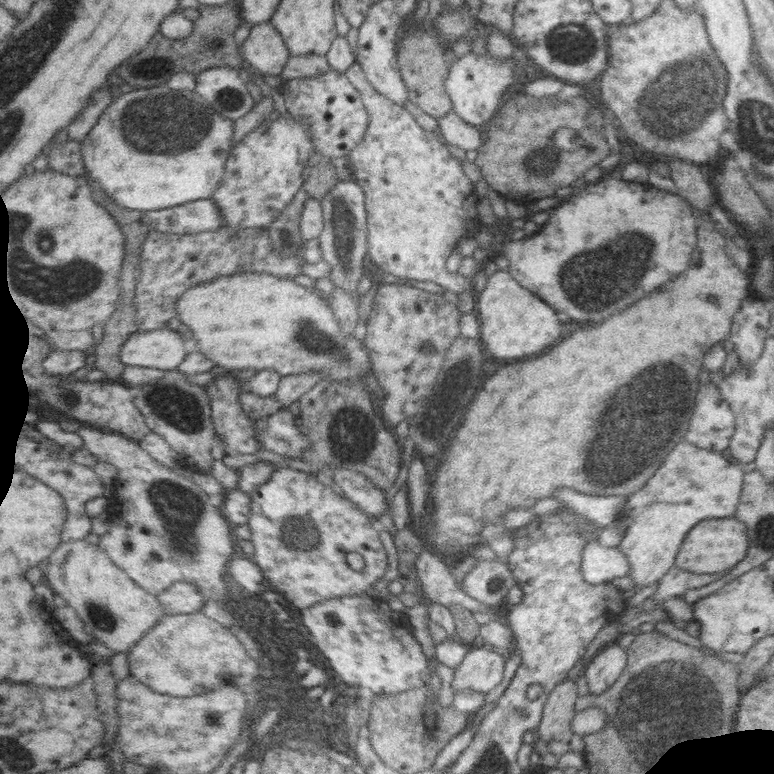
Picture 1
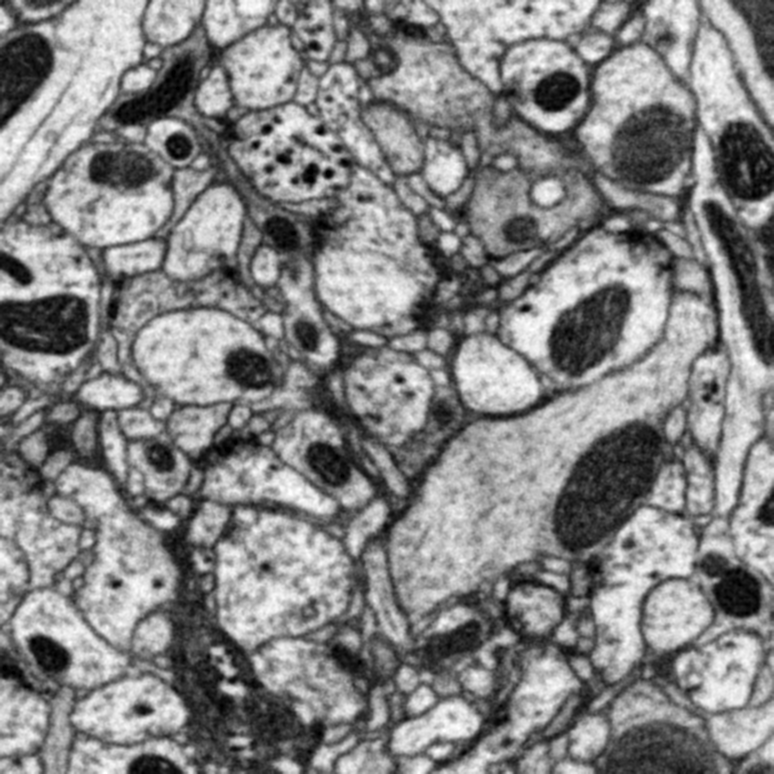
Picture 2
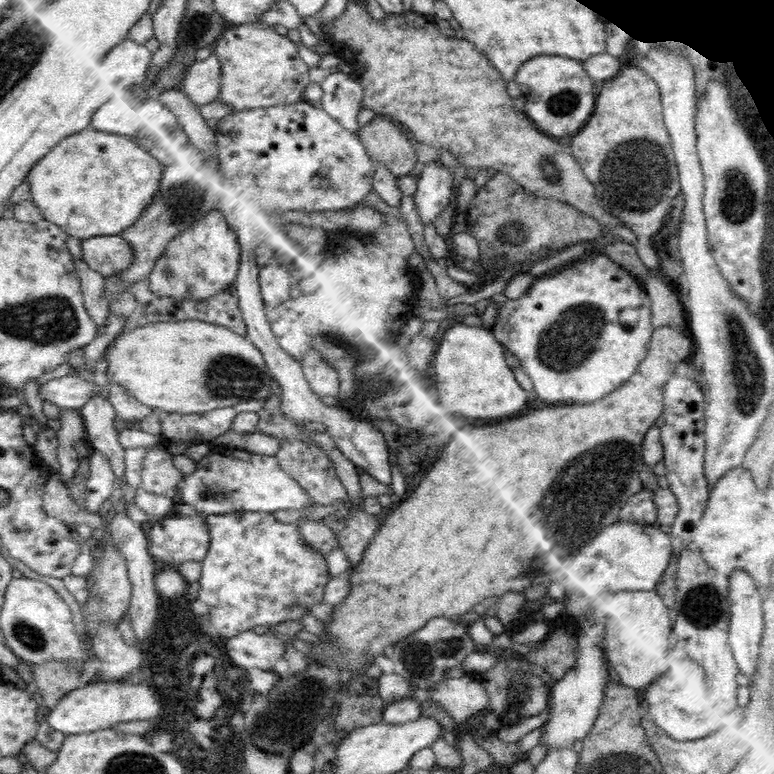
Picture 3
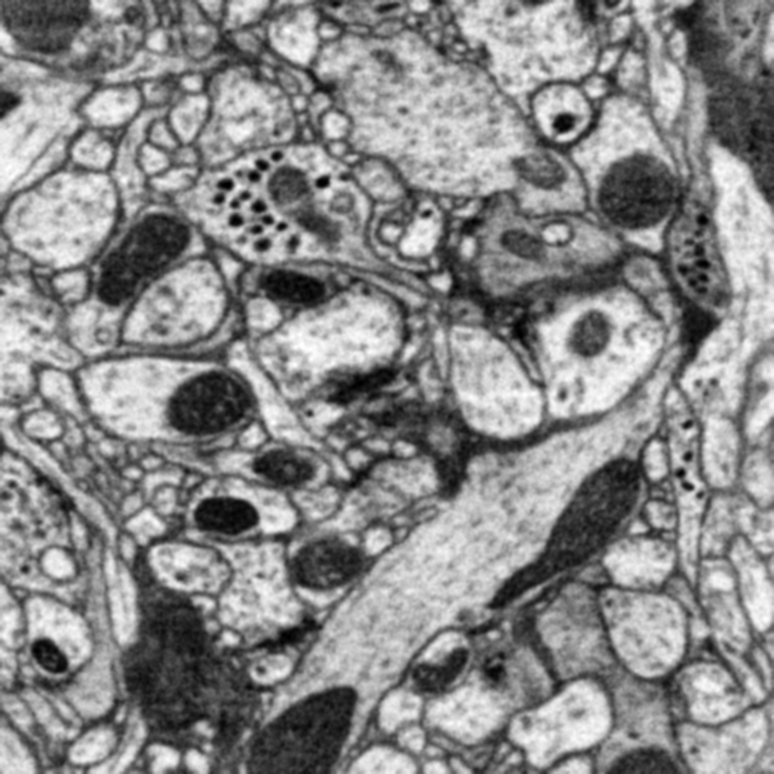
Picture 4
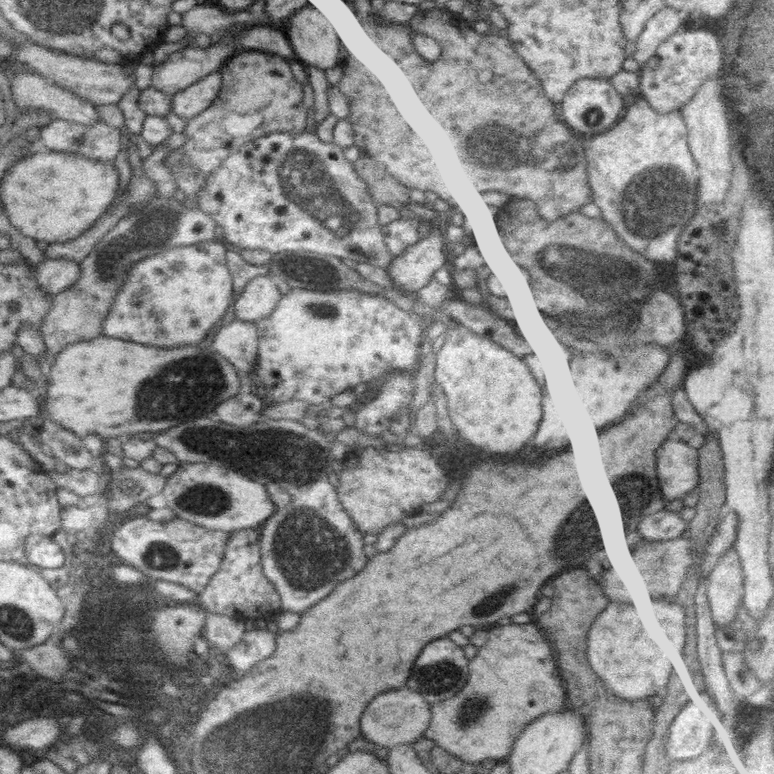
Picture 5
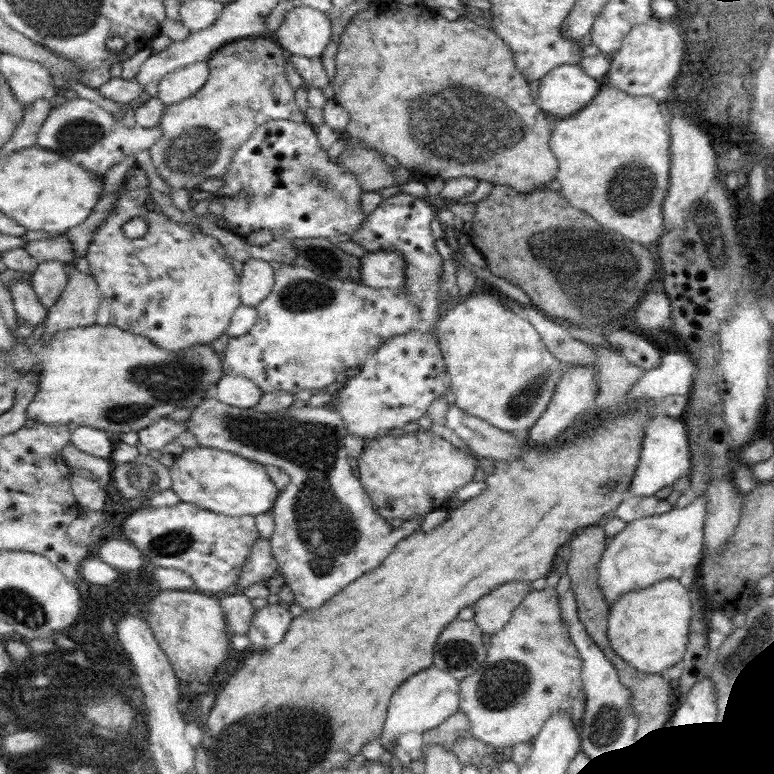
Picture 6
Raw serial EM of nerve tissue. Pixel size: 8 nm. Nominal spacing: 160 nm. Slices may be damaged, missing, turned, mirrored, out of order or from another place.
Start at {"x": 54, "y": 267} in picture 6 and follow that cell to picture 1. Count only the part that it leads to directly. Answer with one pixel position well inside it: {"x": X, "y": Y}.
{"x": 203, "y": 216}

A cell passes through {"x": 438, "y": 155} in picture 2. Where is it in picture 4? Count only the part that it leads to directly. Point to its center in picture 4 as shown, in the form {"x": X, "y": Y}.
{"x": 422, "y": 239}

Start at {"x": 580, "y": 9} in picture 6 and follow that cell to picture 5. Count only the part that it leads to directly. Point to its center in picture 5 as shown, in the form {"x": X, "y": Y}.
{"x": 641, "y": 4}

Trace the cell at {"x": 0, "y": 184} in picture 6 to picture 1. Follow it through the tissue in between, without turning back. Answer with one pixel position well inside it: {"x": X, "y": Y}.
{"x": 159, "y": 149}

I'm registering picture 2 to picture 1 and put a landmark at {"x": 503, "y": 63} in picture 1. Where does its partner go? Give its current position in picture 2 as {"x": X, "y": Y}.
{"x": 482, "y": 116}

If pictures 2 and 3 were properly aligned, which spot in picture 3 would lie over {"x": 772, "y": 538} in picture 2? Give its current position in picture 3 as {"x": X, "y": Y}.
{"x": 745, "y": 553}

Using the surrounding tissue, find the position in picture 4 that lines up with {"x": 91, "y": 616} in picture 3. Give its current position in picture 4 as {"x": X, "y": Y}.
{"x": 116, "y": 646}

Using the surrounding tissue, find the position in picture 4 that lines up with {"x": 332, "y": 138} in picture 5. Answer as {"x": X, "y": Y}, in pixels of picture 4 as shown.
{"x": 320, "y": 151}

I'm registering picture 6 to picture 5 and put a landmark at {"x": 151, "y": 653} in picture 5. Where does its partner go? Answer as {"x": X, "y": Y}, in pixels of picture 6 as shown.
{"x": 171, "y": 644}

